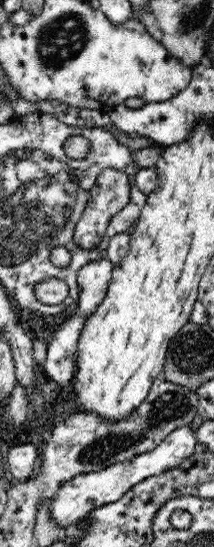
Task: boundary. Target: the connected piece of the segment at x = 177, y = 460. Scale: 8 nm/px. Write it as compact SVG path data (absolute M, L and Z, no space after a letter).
M190 425L179 427L166 436L152 451L143 453L122 463L117 463L106 467L102 471L92 471L90 473L80 473L66 481L64 485L55 493L53 501L50 504L50 516L56 520L56 526L68 528L70 525L76 525L79 520L86 518L90 511L108 503L119 501L119 499L137 483L150 476L158 476L164 473L168 468L180 465L185 459L194 453L196 440L196 431L190 428Z

